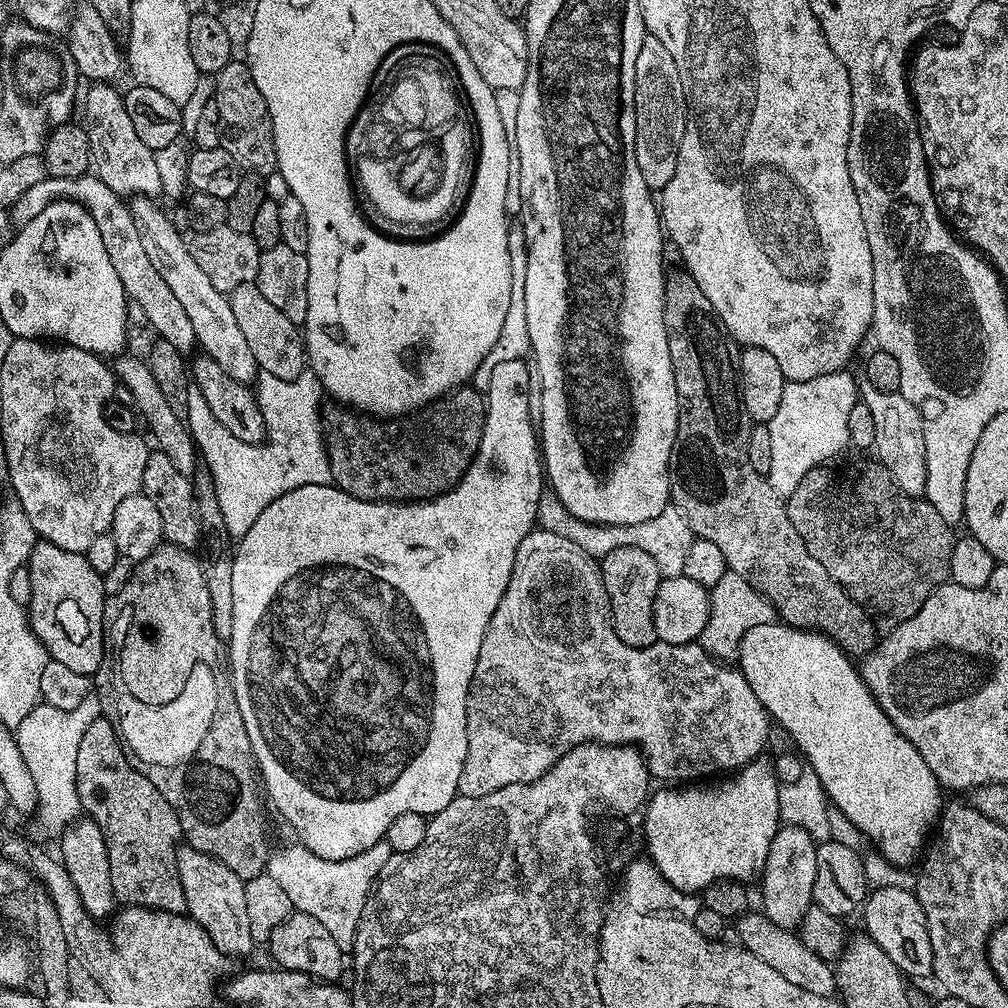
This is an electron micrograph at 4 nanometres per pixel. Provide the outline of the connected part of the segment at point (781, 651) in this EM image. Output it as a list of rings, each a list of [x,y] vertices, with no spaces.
[[[771,622],[766,625],[754,626],[742,638],[738,657],[740,673],[744,675],[746,682],[750,682],[750,690],[754,690],[758,702],[762,702],[762,706],[769,717],[775,723],[777,720],[788,731],[789,738],[797,744],[795,747],[798,749],[799,755],[806,761],[807,767],[812,768],[814,774],[818,774],[824,792],[828,795],[828,799],[835,806],[835,809],[844,814],[850,822],[854,822],[854,826],[860,831],[861,837],[867,843],[869,840],[872,843],[871,847],[879,852],[881,856],[885,856],[889,862],[897,866],[912,866],[908,864],[914,863],[917,859],[916,864],[921,859],[922,853],[929,843],[930,833],[937,827],[942,811],[942,799],[940,800],[942,789],[934,778],[930,766],[926,766],[926,758],[922,758],[922,754],[918,754],[915,746],[896,729],[894,722],[890,722],[890,718],[886,718],[882,706],[878,706],[874,694],[866,686],[861,669],[857,665],[855,668],[852,664],[855,664],[853,657],[842,651],[829,636],[824,636],[821,632],[810,632],[802,628],[794,628],[791,624],[783,622]]]

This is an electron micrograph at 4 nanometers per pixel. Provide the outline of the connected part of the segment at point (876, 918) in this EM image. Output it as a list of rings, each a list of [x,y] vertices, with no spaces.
[[[872,888],[864,902],[863,931],[890,957],[890,962],[898,966],[905,977],[931,977],[934,966],[933,951],[930,946],[930,933],[927,929],[926,914],[923,913],[915,891],[907,888]]]

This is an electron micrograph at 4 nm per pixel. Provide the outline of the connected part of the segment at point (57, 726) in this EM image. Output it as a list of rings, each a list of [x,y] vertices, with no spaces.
[[[89,694],[72,710],[55,709],[45,702],[36,705],[26,718],[14,730],[18,750],[22,750],[22,758],[26,758],[26,766],[30,766],[30,774],[34,774],[34,786],[38,790],[38,802],[34,819],[42,833],[59,837],[68,825],[74,823],[81,815],[80,799],[76,789],[76,767],[78,766],[78,742],[82,742],[82,734],[90,722],[101,715],[101,697]]]

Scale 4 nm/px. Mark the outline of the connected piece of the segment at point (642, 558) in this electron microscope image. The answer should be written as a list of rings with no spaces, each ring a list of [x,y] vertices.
[[[618,546],[618,550],[610,550],[600,561],[600,573],[606,586],[608,605],[612,611],[614,634],[626,642],[626,646],[645,648],[657,643],[654,630],[654,598],[658,594],[658,586],[662,579],[658,570],[658,562],[646,554],[646,550],[638,550],[638,546]]]

